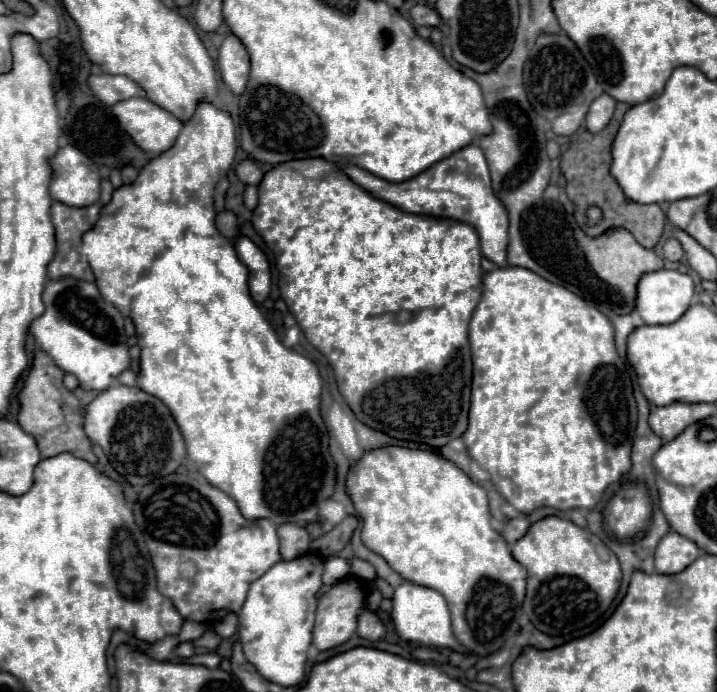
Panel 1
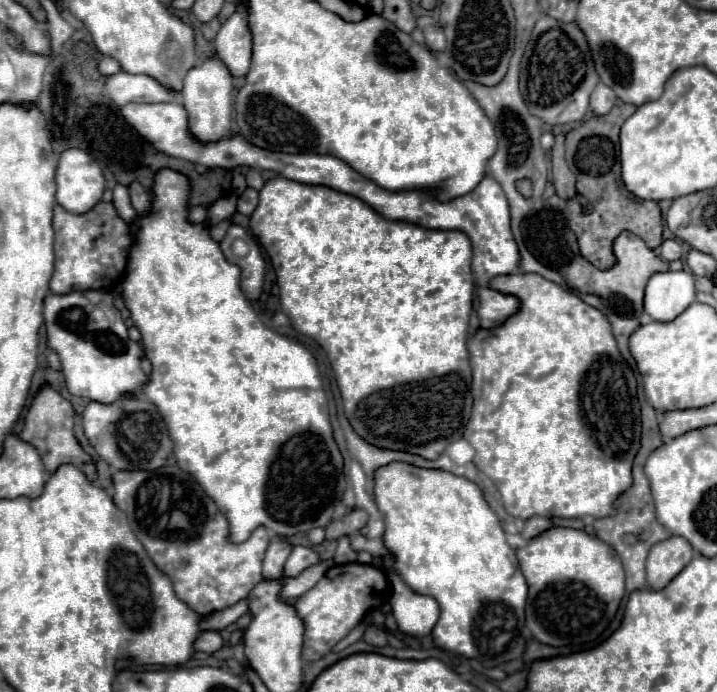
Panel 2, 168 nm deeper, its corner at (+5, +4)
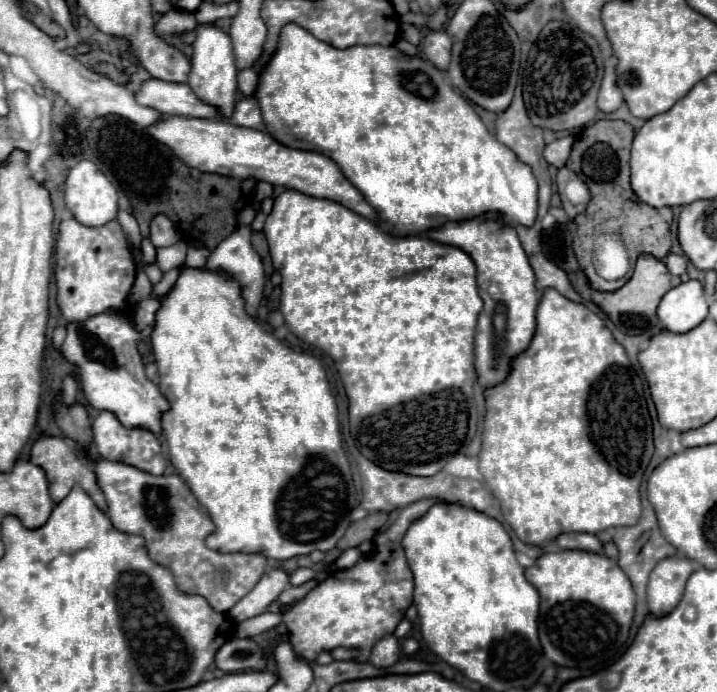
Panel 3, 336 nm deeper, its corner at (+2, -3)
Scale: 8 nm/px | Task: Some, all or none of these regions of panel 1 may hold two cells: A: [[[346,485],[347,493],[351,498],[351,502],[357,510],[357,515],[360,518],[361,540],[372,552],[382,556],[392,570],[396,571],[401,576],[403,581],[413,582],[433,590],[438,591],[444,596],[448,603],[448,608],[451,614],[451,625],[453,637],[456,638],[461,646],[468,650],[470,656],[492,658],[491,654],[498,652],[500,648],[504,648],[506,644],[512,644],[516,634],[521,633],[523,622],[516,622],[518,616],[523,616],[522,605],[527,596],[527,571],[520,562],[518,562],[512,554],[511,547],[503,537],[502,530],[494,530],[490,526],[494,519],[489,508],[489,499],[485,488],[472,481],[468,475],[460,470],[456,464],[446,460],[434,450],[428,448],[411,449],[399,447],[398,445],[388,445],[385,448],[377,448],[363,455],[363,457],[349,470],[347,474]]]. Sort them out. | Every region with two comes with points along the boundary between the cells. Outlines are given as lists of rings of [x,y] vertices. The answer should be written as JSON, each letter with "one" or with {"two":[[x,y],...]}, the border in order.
{"A":"one"}

